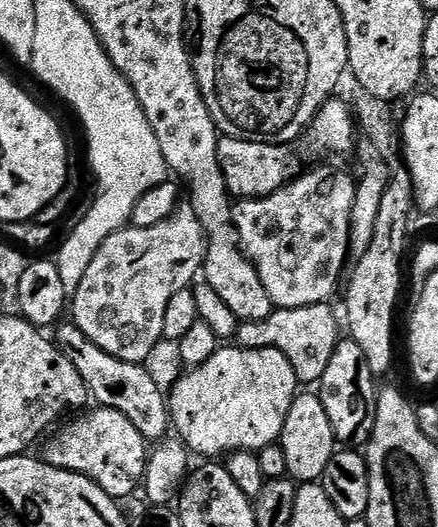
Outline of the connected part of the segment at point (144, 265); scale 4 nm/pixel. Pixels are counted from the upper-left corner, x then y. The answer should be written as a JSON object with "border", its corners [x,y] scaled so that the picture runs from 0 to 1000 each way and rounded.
{"border":[[[432,385],[402,387],[377,419],[338,435],[267,436],[231,461],[203,514],[185,522],[185,537],[160,565],[167,613],[231,666],[285,689],[336,689],[363,647],[374,645],[372,600],[386,567],[457,524],[470,486],[473,454]]]}

